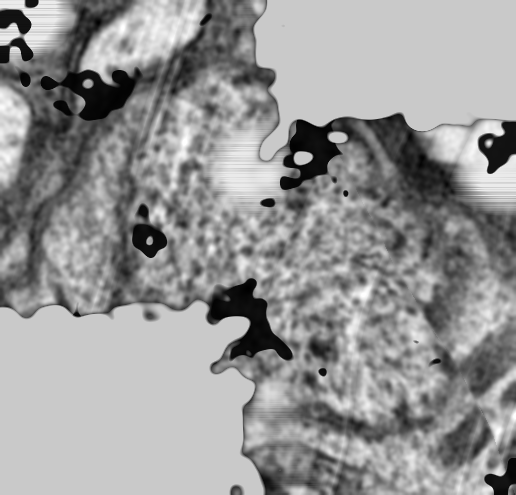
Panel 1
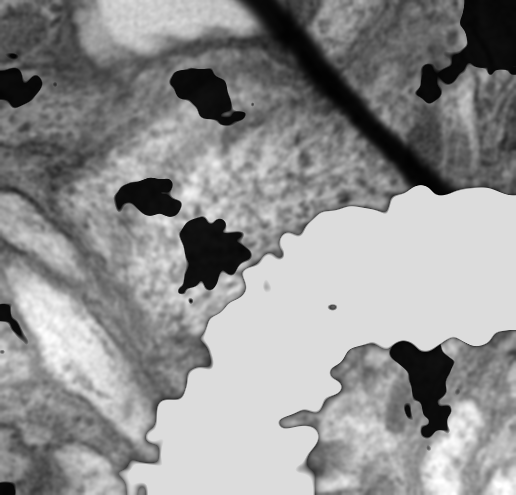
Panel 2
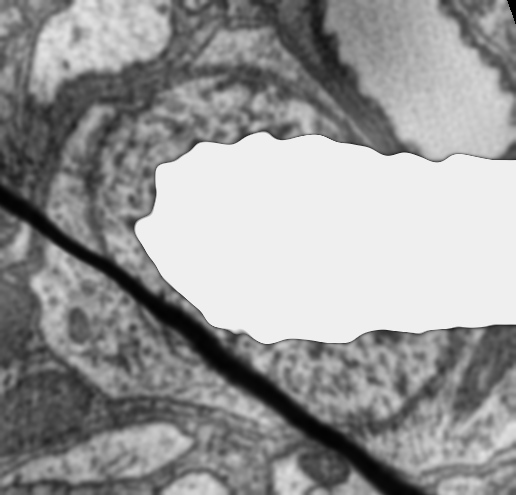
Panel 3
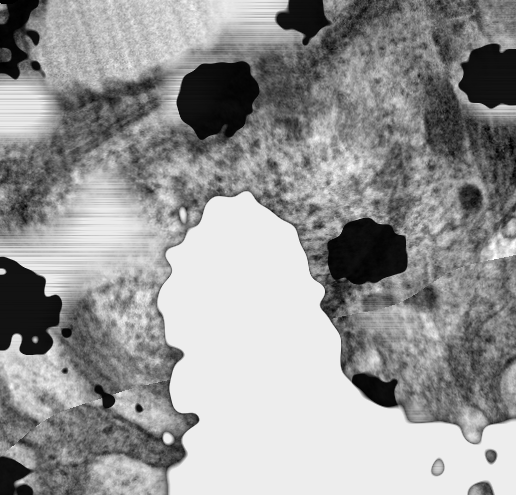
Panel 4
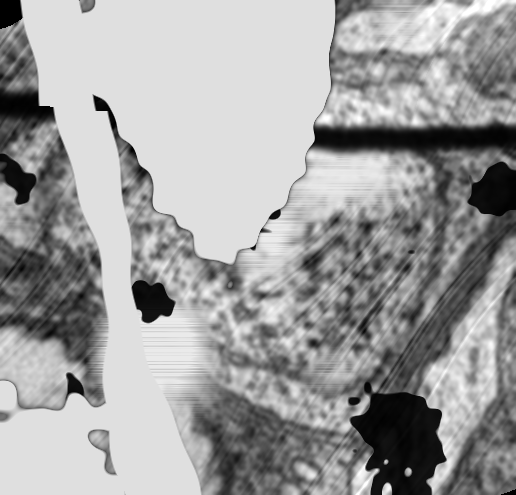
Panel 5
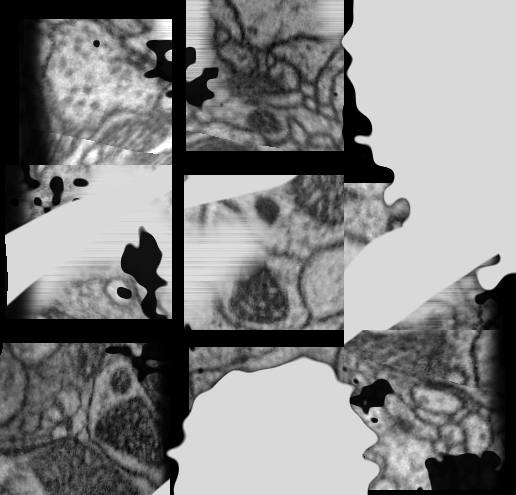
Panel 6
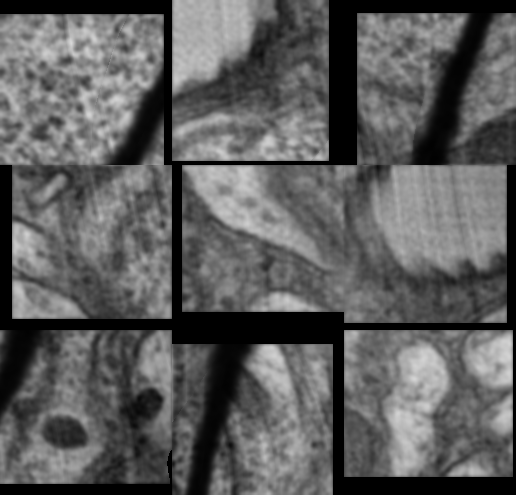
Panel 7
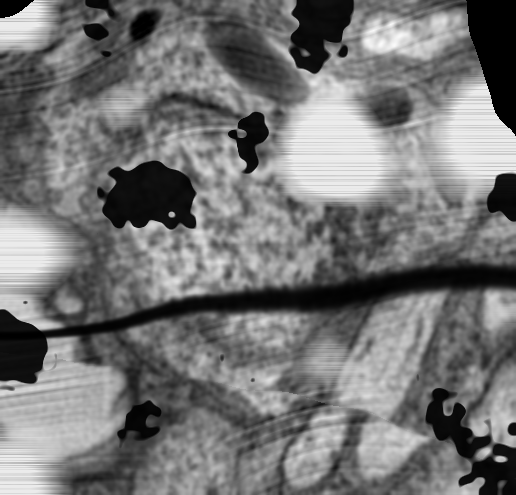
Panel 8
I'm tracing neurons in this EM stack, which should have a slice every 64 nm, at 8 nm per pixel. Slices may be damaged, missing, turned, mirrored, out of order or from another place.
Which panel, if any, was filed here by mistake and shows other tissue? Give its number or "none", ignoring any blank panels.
6

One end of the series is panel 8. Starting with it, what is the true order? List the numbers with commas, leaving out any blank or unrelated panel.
8, 2, 4, 5, 7, 1, 3

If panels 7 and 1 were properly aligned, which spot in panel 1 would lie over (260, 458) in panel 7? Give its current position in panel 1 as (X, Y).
(393, 452)

